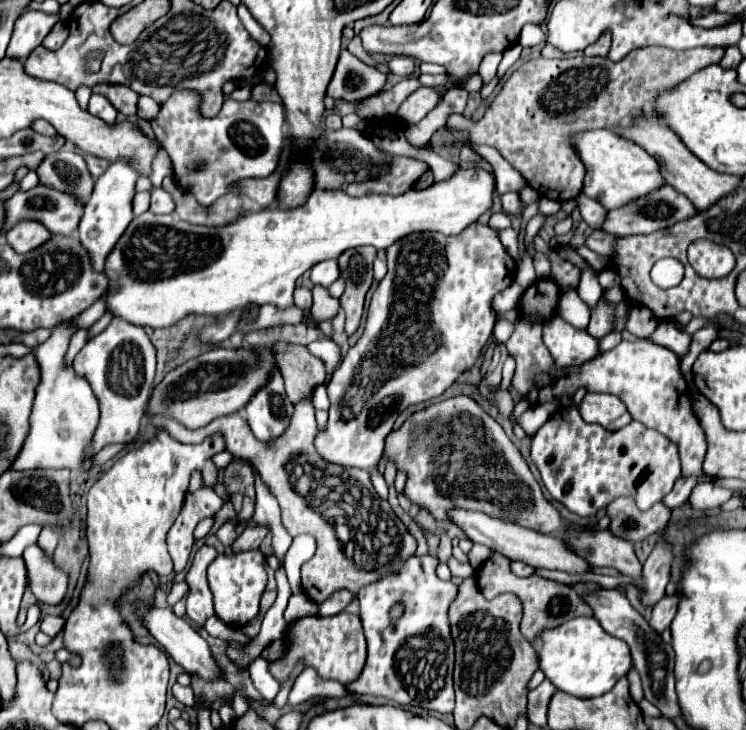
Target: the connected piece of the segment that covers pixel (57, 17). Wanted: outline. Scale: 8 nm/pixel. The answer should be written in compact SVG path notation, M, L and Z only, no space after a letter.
M66 3L60 7L58 13L54 15L46 15L42 11L26 11L22 17L18 17L16 27L14 27L14 35L12 41L8 45L8 57L24 61L28 59L28 55L44 41L44 37L50 33L50 29L58 23L58 21L66 21L66 17L70 17L72 13L72 5Z

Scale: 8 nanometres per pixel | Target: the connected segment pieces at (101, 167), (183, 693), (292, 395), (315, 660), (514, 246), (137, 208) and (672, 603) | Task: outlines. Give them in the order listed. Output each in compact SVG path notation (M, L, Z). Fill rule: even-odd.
M89 157L86 159L87 167L94 180L98 179L104 171L108 168L109 162L105 159L97 157Z
M174 685L172 687L172 691L174 691L174 697L180 701L180 703L184 703L184 705L194 705L194 691L190 689L190 687L182 687L182 685Z
M276 341L274 353L284 377L288 399L296 405L302 399L312 399L312 393L318 385L324 383L326 371L322 369L322 361L310 355L302 345Z
M338 613L332 617L304 617L290 625L286 633L286 657L270 665L274 679L284 683L298 659L318 671L322 679L334 679L340 683L350 683L362 671L366 661L366 637L362 633L362 623L354 613Z
M512 228L502 230L498 233L505 249L514 259L518 256L518 235L519 233Z
M136 193L134 197L134 215L142 215L150 207L150 193Z
M666 595L662 597L654 609L652 609L652 617L650 617L650 627L660 635L664 629L670 627L670 621L674 619L676 613L676 603L678 603L678 595Z

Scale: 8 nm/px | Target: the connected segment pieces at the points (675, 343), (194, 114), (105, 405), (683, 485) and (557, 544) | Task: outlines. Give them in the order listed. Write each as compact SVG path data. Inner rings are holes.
M666 321L656 327L656 331L650 335L650 341L682 355L682 351L686 351L686 345L690 343L690 335L682 333L672 321Z
M174 93L166 103L162 103L160 115L152 119L152 129L162 145L162 149L172 159L174 177L178 179L180 187L186 189L196 197L200 205L212 205L218 197L230 193L240 181L250 177L270 177L280 161L284 149L284 105L272 101L224 101L222 111L212 117L204 119L198 113L198 93Z
M110 321L110 325L76 355L74 371L90 383L100 405L98 427L90 445L84 449L82 461L96 455L108 443L130 443L138 435L156 371L156 349L146 331L126 321Z
M696 475L696 477L680 477L676 483L674 483L674 489L664 497L664 505L668 505L670 509L676 509L680 507L682 503L688 501L692 489L698 485L698 483L714 483L718 477L710 477L710 475Z
M450 509L448 511L448 519L472 543L486 545L486 547L498 551L500 555L504 555L504 557L508 557L512 561L522 561L522 563L532 565L532 567L560 569L560 571L568 571L568 573L586 573L586 569L588 569L586 561L582 561L582 557L574 557L574 553L570 553L570 549L566 549L566 545L562 545L562 541L558 541L558 537L550 537L550 535L520 527L516 523L504 521L504 519L496 519L496 517L490 517L486 513L468 511L468 509Z

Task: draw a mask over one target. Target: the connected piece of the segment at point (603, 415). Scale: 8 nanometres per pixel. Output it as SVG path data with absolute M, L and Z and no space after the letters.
M586 393L586 397L578 405L578 413L584 421L598 423L608 431L616 431L630 423L630 415L626 413L626 407L614 395Z

